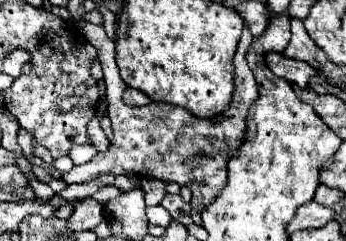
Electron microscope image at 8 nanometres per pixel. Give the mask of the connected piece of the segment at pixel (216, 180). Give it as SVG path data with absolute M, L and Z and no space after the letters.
M79 21L77 29L85 39L99 51L97 59L103 67L103 81L107 87L107 113L113 125L113 145L105 153L97 153L89 163L73 167L71 171L63 173L63 181L67 185L71 183L85 183L95 179L99 173L113 173L113 175L141 175L141 177L153 177L161 179L165 183L179 183L191 189L191 217L197 225L201 225L201 213L203 209L217 199L217 193L225 187L227 181L227 163L233 155L237 155L239 147L243 145L245 129L247 129L247 113L249 107L259 97L259 85L253 77L253 71L249 69L245 61L245 53L253 41L253 35L249 33L249 27L243 27L243 35L233 59L235 65L235 91L229 109L225 113L219 113L211 119L201 119L185 111L183 107L169 105L169 103L149 103L145 107L129 107L123 103L123 91L125 83L121 81L119 67L115 63L115 43L107 37L103 25L87 25L87 21Z

